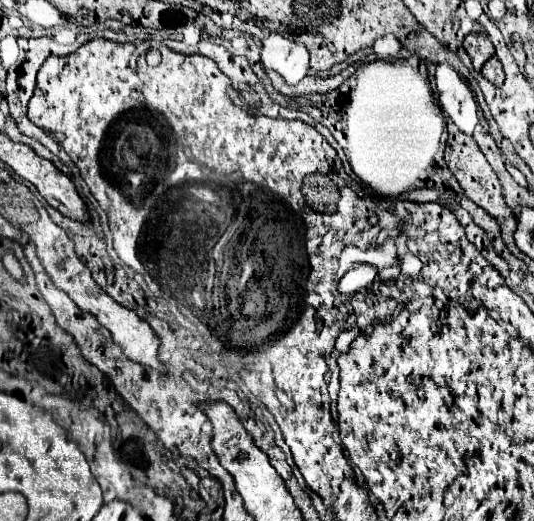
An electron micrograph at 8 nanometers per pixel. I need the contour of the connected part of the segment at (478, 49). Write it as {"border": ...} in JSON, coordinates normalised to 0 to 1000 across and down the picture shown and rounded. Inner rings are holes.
{"border":[[[880,63],[873,75],[869,75],[869,94],[873,102],[880,106],[884,113],[884,125],[891,136],[903,132],[903,125],[925,109],[925,86],[921,79],[914,75],[914,67],[906,63]]]}

